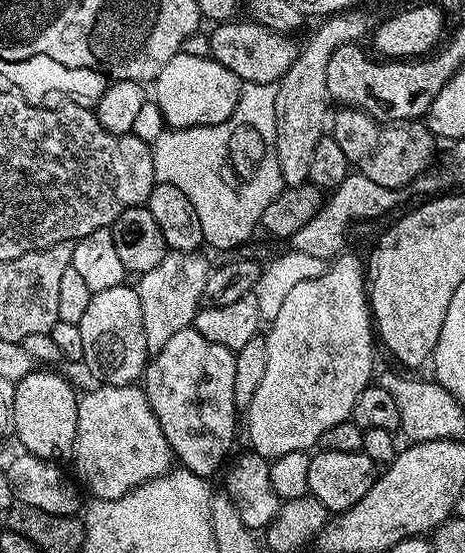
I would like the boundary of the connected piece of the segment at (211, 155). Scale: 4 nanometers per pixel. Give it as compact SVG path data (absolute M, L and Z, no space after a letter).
M266 83L241 84L240 98L236 104L236 110L230 115L230 119L217 125L203 125L189 129L168 129L160 133L156 141L151 142L151 147L157 182L165 181L178 187L178 191L182 191L182 195L186 195L186 199L190 199L190 203L194 203L194 211L198 211L198 223L202 223L204 245L208 247L213 245L216 249L236 249L255 229L258 229L260 217L266 211L266 207L270 207L270 203L274 203L274 199L282 188L278 155L276 154L276 85L267 85Z

